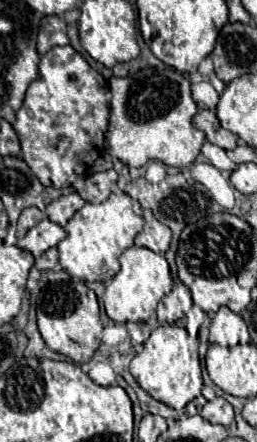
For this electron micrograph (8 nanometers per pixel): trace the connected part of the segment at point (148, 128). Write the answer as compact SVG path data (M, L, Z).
M173 67L141 69L127 77L111 77L111 119L107 151L129 167L141 167L147 161L163 161L171 167L189 167L205 143L205 133L193 127L197 103L191 97L191 81Z

